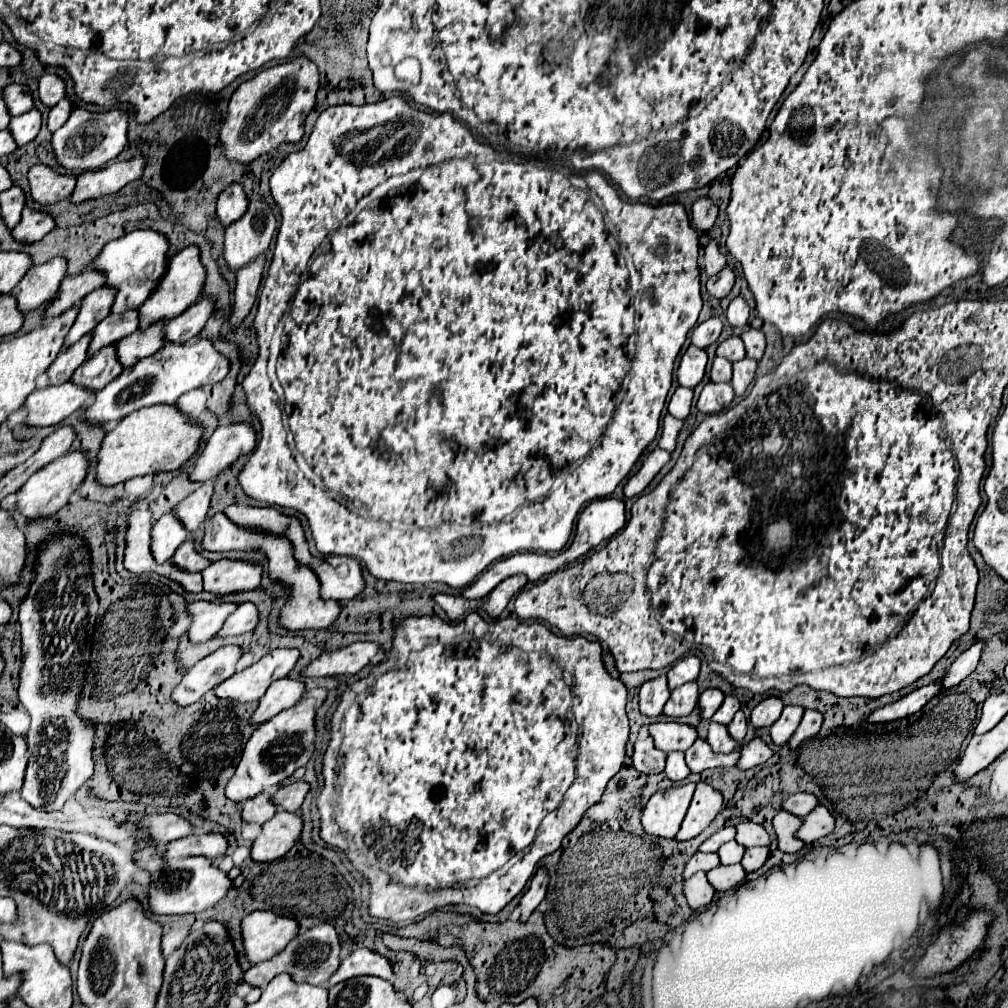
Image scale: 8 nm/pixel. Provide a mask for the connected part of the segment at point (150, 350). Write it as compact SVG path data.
M158 320L144 330L136 330L118 342L118 356L124 366L142 360L142 356L152 356L162 348L166 336L166 320Z

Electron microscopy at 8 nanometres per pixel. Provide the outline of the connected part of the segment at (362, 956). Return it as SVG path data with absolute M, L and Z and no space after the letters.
M358 948L346 960L342 960L338 972L334 972L334 976L332 976L332 980L328 980L326 988L332 988L334 984L338 984L342 980L360 976L360 974L374 974L374 976L386 978L390 982L398 980L398 976L394 974L394 966L392 966L392 962L388 962L388 958L380 956L378 952L374 952L370 948Z

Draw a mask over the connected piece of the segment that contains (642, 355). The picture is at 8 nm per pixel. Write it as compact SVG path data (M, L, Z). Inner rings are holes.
M392 96L376 104L362 104L362 106L342 104L326 108L316 120L316 126L306 146L302 150L286 154L286 158L270 178L270 192L276 204L280 206L280 230L276 238L274 258L270 262L268 276L260 292L258 314L254 320L260 354L242 384L248 396L248 406L260 418L262 424L262 438L256 450L248 456L248 462L238 476L244 492L256 500L274 506L296 508L298 512L306 514L312 528L312 536L316 540L316 548L322 554L344 554L358 558L376 578L382 580L396 580L404 584L444 582L452 588L466 588L494 560L512 556L516 552L560 552L570 540L574 518L580 512L580 508L592 502L594 498L610 496L616 490L616 486L624 478L628 478L638 458L656 438L660 428L660 414L668 390L672 386L672 368L676 356L686 340L686 334L694 328L698 314L702 310L700 270L698 270L700 244L696 230L690 228L690 220L684 206L678 202L660 206L644 202L626 202L608 184L602 173L596 170L589 171L584 178L590 190L588 200L586 200L586 188L572 186L570 178L566 178L564 174L548 170L536 162L516 164L500 160L488 146L478 144L472 138L470 130L462 126L458 120L454 120L454 116L450 114L438 116L410 108L408 102L400 96ZM658 244L668 244L668 252L664 258L654 256ZM633 292L640 292L638 344L634 336L636 310L634 310ZM292 298L298 300L298 304L290 304ZM288 304L290 304L290 316L286 318L286 328L284 328L282 314L288 308ZM628 370L630 370L630 384L626 396L612 417L612 410L616 406L616 394ZM610 418L613 419L612 424L610 428L606 428ZM602 432L604 432L602 442L598 444L598 448L594 448ZM297 452L306 458L308 466L322 480L322 488L312 484L298 470L294 460ZM584 456L586 460L582 460L582 464L572 472L572 480L564 480L558 488L550 492L558 474L564 468L572 468L574 464L578 464L578 460Z

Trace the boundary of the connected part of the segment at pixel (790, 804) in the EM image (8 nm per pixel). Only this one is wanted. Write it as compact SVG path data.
M800 792L800 794L792 794L782 806L784 806L784 810L788 810L788 812L800 816L800 818L804 818L804 816L808 816L818 804L820 804L820 802L818 802L818 796L816 796L816 794Z

